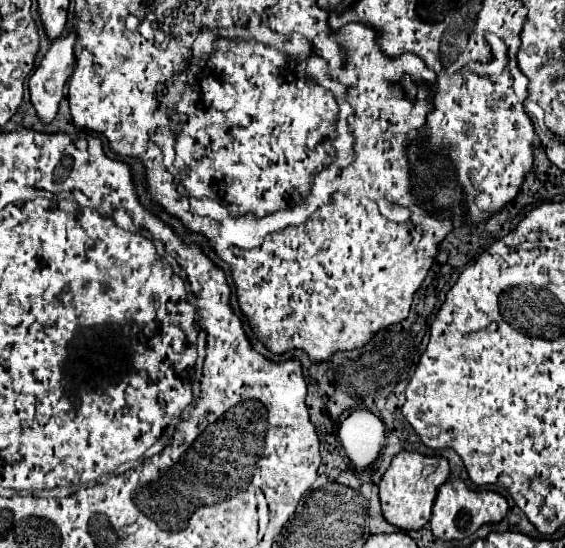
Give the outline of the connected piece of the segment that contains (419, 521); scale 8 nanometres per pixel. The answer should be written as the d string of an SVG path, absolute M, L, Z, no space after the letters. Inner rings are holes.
M401 451L399 455L395 455L379 483L379 501L385 521L403 531L423 529L429 523L437 489L447 479L449 479L449 463L445 457L425 457L411 451Z

